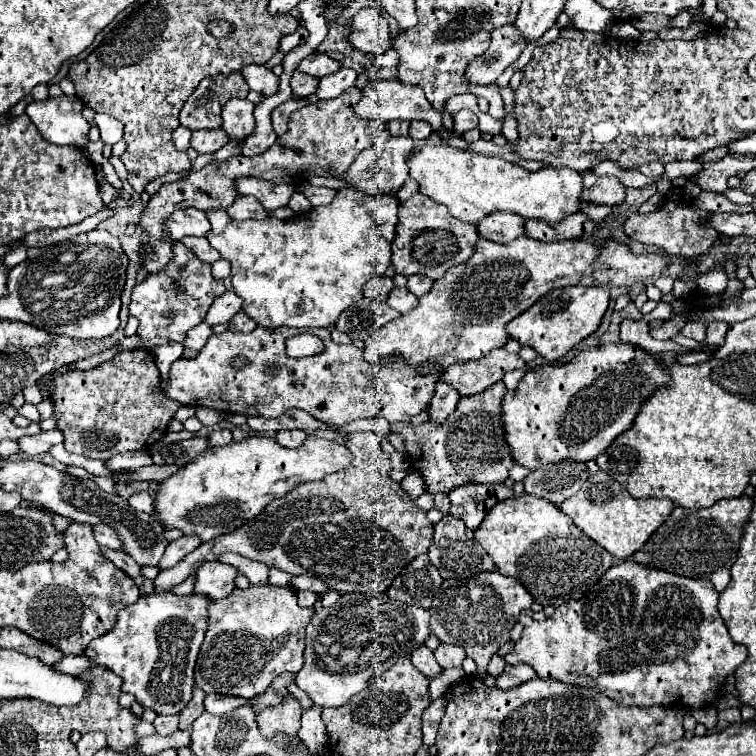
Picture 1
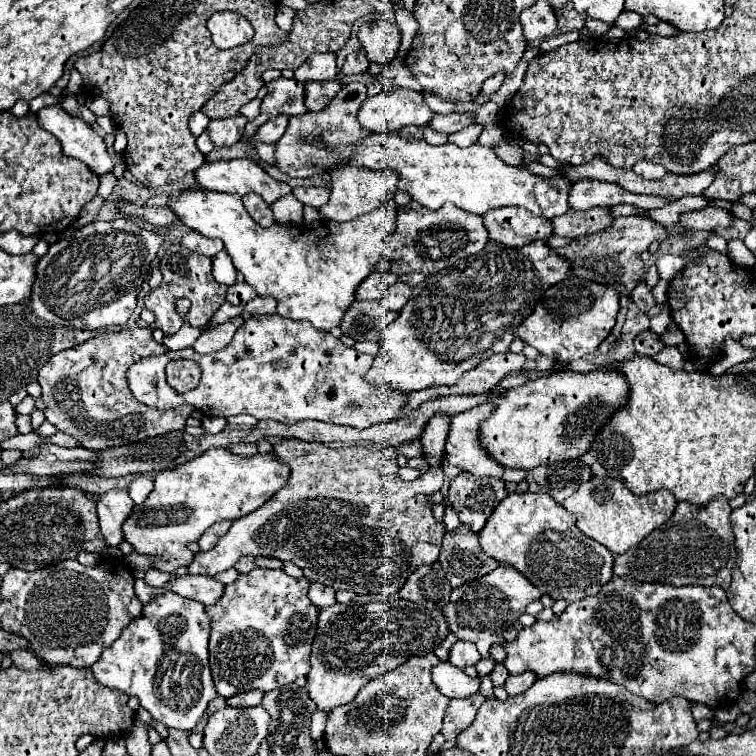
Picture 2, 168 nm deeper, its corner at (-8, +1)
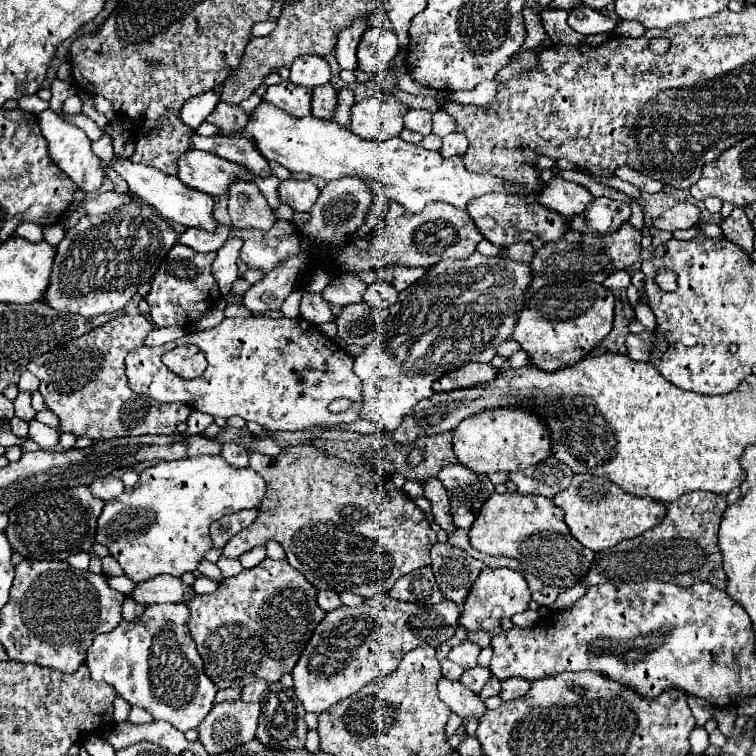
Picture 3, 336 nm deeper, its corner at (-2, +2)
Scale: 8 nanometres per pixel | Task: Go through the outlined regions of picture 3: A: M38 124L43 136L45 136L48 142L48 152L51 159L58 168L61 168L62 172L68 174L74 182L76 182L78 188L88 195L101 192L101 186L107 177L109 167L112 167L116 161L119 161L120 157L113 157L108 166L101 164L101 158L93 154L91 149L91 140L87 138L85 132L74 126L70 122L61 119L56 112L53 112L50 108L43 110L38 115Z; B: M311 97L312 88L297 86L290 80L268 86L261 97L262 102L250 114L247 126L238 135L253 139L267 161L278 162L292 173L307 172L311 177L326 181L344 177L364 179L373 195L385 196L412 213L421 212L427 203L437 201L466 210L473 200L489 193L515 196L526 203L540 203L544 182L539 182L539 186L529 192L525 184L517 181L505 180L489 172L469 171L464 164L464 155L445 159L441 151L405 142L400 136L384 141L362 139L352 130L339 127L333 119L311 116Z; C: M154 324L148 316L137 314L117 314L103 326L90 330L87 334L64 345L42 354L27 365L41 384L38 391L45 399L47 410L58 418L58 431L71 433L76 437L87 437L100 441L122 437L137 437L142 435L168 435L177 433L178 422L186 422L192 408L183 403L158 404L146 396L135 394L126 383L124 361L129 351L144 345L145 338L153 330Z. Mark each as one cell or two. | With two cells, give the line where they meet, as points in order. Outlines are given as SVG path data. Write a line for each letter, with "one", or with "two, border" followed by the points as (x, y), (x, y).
A: one
B: two, border (262, 101), (272, 103), (282, 111), (295, 117), (310, 115)
C: one

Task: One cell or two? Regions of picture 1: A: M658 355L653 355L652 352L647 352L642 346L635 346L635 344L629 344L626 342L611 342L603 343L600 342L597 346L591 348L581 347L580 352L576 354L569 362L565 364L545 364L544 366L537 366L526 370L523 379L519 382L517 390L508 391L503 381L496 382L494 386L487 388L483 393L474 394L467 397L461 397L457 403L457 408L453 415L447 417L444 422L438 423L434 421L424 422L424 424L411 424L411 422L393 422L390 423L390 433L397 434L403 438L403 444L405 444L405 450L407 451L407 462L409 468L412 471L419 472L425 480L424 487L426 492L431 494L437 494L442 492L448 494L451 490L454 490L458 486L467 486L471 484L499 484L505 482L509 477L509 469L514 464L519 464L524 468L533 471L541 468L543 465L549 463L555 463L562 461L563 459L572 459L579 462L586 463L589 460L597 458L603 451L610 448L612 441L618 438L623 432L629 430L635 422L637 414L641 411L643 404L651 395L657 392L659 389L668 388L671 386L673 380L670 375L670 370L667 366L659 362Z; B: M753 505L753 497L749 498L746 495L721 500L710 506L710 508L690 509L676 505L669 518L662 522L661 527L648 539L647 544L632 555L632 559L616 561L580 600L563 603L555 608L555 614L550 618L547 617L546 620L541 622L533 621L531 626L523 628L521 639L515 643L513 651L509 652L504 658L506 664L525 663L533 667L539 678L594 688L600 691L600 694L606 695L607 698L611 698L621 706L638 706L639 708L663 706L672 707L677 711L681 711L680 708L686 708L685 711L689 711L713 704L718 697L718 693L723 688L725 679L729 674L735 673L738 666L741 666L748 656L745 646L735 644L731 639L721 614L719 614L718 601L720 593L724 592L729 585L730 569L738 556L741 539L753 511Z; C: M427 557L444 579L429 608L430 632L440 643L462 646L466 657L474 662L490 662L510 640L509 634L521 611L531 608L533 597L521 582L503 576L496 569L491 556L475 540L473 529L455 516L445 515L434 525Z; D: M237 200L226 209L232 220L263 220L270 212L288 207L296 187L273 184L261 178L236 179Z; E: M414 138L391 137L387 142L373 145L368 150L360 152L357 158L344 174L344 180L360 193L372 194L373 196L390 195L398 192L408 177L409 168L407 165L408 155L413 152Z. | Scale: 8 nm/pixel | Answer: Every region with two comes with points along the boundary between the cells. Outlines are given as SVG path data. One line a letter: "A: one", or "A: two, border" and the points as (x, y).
A: two, border (508, 391), (502, 398), (500, 410), (504, 439), (515, 462)
B: two, border (631, 560), (652, 568), (707, 579), (720, 592)
C: two, border (495, 569), (481, 571), (470, 577), (444, 579)
D: two, border (239, 195), (249, 194), (268, 213)
E: one

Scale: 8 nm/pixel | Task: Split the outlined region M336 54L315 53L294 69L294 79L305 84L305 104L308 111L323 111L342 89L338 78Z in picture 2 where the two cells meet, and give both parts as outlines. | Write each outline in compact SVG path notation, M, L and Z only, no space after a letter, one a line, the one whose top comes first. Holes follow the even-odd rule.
M334 52L312 54L298 69L294 69L294 79L304 84L332 81L338 78L336 59Z
M335 78L332 81L315 81L305 84L305 104L308 111L323 111L342 89L342 81Z

